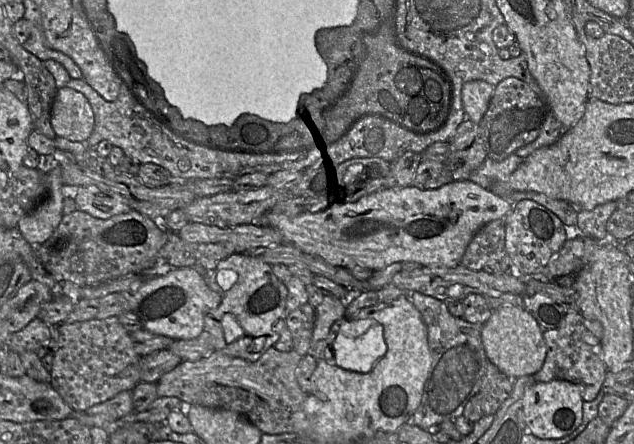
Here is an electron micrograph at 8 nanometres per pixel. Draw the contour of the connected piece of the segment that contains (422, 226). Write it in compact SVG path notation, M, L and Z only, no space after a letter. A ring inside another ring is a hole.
M452 181L438 189L422 190L407 187L381 188L353 203L335 203L326 209L296 216L267 212L259 224L278 230L285 242L305 253L322 258L333 266L348 270L364 267L378 271L395 262L417 262L423 266L455 267L461 264L465 250L476 232L487 223L504 219L513 204L489 189L470 181Z

